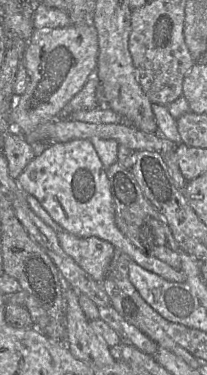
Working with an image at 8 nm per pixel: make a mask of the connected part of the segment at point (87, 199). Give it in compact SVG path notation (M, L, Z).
M76 139L52 144L29 162L16 182L25 193L39 201L65 232L77 237L97 237L105 240L111 243L114 248L126 253L133 262L145 270L171 282L185 282L186 276L181 270L176 270L155 257L145 255L118 229L115 223L115 209L106 169L89 139Z

